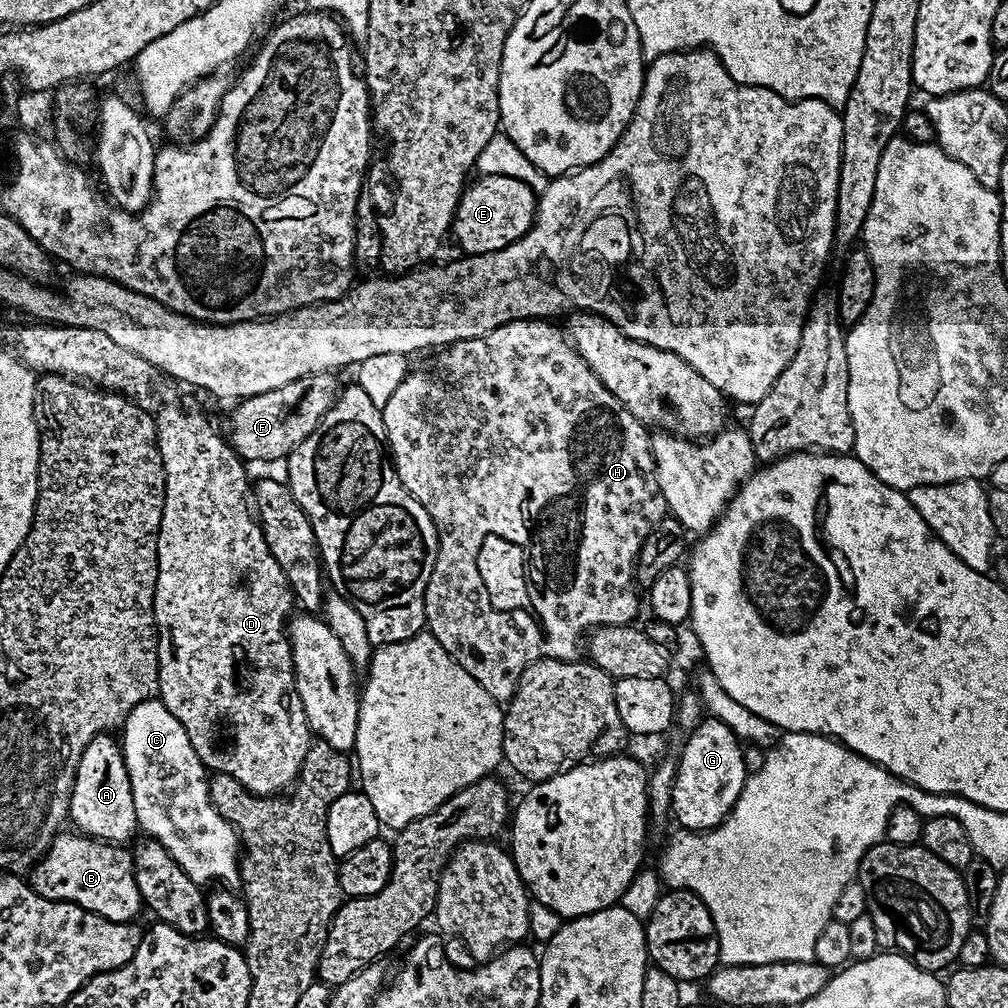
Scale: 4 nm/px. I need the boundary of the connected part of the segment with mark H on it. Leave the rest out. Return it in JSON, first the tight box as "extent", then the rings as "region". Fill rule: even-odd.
{"extent":[383,318,666,702],"region":[[[544,318],[512,320],[509,324],[503,324],[494,330],[490,330],[485,336],[470,338],[469,340],[459,340],[453,344],[441,347],[439,351],[435,353],[437,356],[433,358],[432,365],[430,365],[429,368],[420,368],[417,372],[416,369],[409,371],[408,375],[395,390],[394,394],[390,395],[390,400],[386,402],[383,408],[384,429],[388,435],[388,451],[392,458],[393,469],[398,474],[398,478],[406,491],[408,491],[415,500],[422,502],[426,514],[430,514],[430,518],[436,527],[438,554],[436,555],[436,561],[434,562],[434,570],[430,574],[430,582],[426,586],[426,598],[424,599],[424,605],[426,606],[424,623],[427,631],[431,632],[434,638],[438,638],[438,642],[442,642],[442,650],[446,650],[450,654],[450,658],[454,658],[454,662],[458,662],[458,666],[462,666],[462,670],[466,670],[466,674],[470,674],[470,678],[474,678],[478,682],[478,686],[482,686],[482,690],[486,690],[486,694],[490,694],[497,702],[507,702],[511,700],[512,695],[516,692],[520,676],[534,662],[538,662],[539,660],[580,660],[582,653],[586,648],[586,637],[591,633],[593,628],[632,624],[633,621],[635,621],[635,616],[640,612],[640,604],[642,608],[642,596],[638,591],[636,582],[636,559],[638,558],[638,554],[642,550],[642,544],[646,542],[648,535],[656,529],[658,522],[662,522],[666,515],[664,495],[658,486],[656,463],[652,457],[652,436],[650,435],[649,429],[641,420],[634,418],[634,414],[630,414],[630,410],[626,410],[626,406],[622,406],[622,402],[618,402],[618,398],[614,398],[614,394],[610,394],[610,390],[606,390],[606,386],[602,386],[602,382],[594,374],[594,370],[590,370],[590,366],[586,366],[586,362],[576,352],[576,348],[573,346],[571,340],[568,339],[567,335],[565,335],[561,329],[559,332],[554,325],[548,323],[552,322],[549,322]],[[488,538],[500,538],[500,540],[508,542],[508,544],[512,544],[514,548],[520,550],[520,556],[522,556],[522,582],[524,582],[524,590],[526,590],[526,602],[524,602],[524,604],[500,608],[500,606],[496,606],[496,604],[492,602],[490,592],[488,592],[488,586],[486,586],[484,576],[482,576],[482,572],[480,572],[480,554],[482,554],[482,548],[484,548],[484,544],[486,544]]]}

